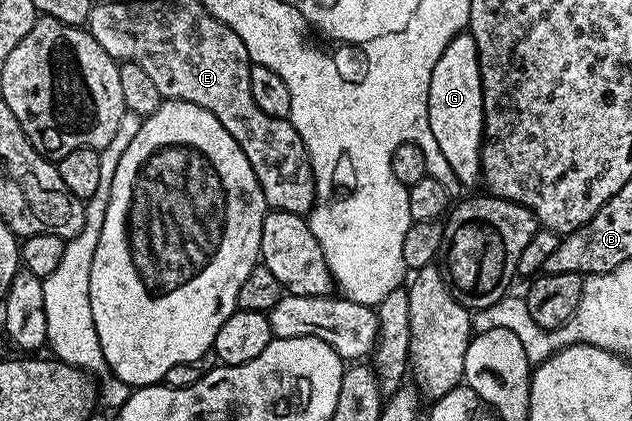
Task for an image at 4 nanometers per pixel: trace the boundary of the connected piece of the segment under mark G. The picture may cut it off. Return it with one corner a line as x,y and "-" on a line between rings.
458,33
447,43
443,55
439,55
439,63
435,63
435,71
431,71
429,84
429,126
431,135
435,135
435,143
439,143
439,151
451,163
451,171
459,178
462,186
478,184
481,175
481,139
485,136
485,112
483,111
483,91
481,90
481,68
477,62
477,44
472,33

